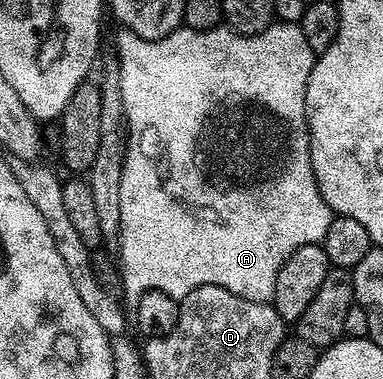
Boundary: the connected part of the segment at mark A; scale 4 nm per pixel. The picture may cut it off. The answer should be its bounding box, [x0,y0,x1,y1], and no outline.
[119,22,335,306]

